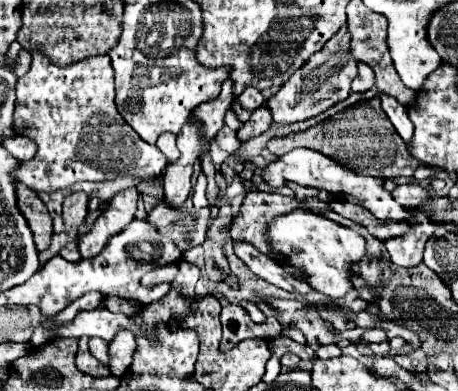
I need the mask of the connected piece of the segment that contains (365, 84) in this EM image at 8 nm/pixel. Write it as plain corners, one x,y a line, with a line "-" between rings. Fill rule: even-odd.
359,63
359,73
353,81
353,93
365,93
375,85
375,75
371,71
371,67
365,67
363,63

